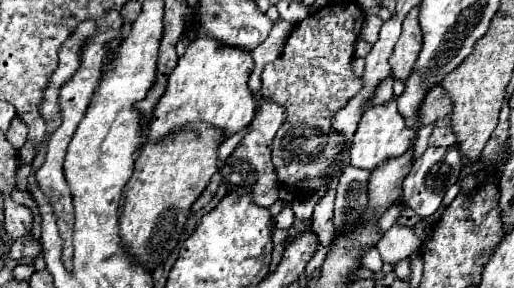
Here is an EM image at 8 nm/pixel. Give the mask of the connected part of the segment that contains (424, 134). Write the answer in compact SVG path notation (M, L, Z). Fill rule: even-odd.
M430 123L427 127L423 127L421 131L419 131L419 137L417 137L417 151L415 151L415 157L419 157L423 151L425 151L425 147L427 147L427 139L429 139L429 133L431 133L431 129L433 129L434 123Z

